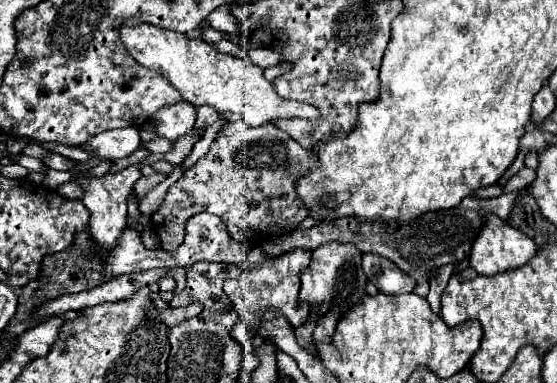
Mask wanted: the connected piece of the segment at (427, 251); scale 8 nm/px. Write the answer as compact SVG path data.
M509 192L509 194L501 194L497 198L491 200L477 200L477 198L463 198L463 202L455 208L449 210L437 210L437 212L427 212L423 216L419 216L415 222L409 224L391 224L391 222L355 222L355 218L339 218L339 222L321 222L315 224L311 228L299 228L293 230L287 236L281 238L271 238L267 240L261 248L263 254L271 256L279 256L285 252L291 252L295 248L303 248L303 250L315 250L321 244L339 240L339 242L351 242L355 244L361 252L375 252L379 256L389 258L391 262L395 262L405 274L409 274L417 286L415 286L415 294L419 296L427 296L429 292L429 284L427 284L427 274L433 268L451 264L451 262L461 262L469 256L471 252L471 244L477 238L483 220L487 214L497 214L499 218L507 220L509 212L515 204L517 192Z

